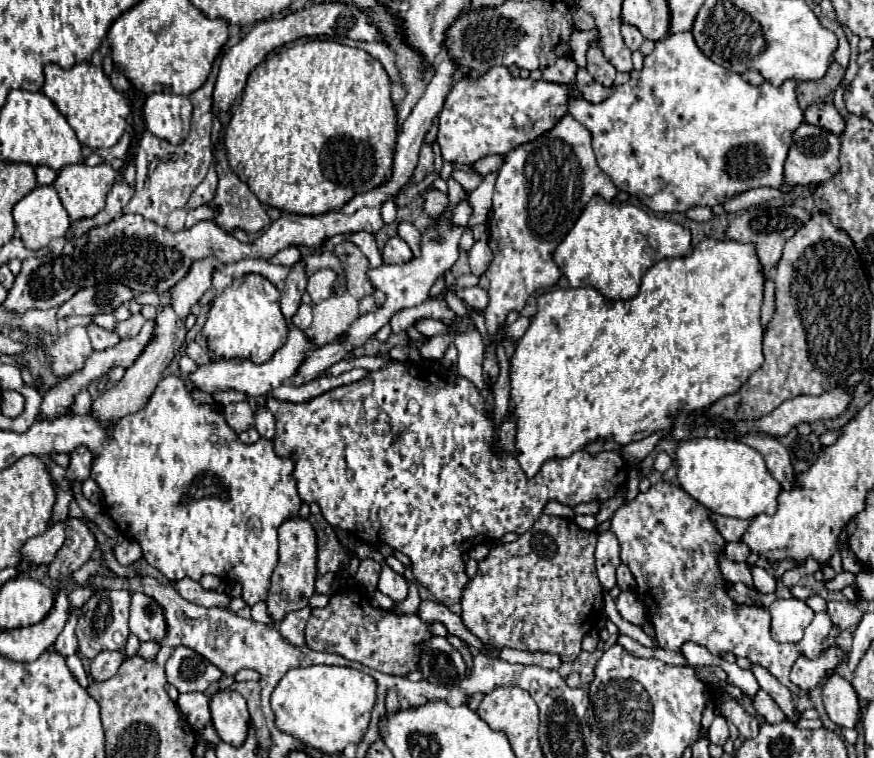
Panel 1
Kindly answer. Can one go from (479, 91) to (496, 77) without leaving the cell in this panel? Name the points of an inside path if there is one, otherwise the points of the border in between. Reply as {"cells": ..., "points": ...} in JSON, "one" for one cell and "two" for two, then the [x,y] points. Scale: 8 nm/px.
{"cells":"one","points":[[485,83]]}

